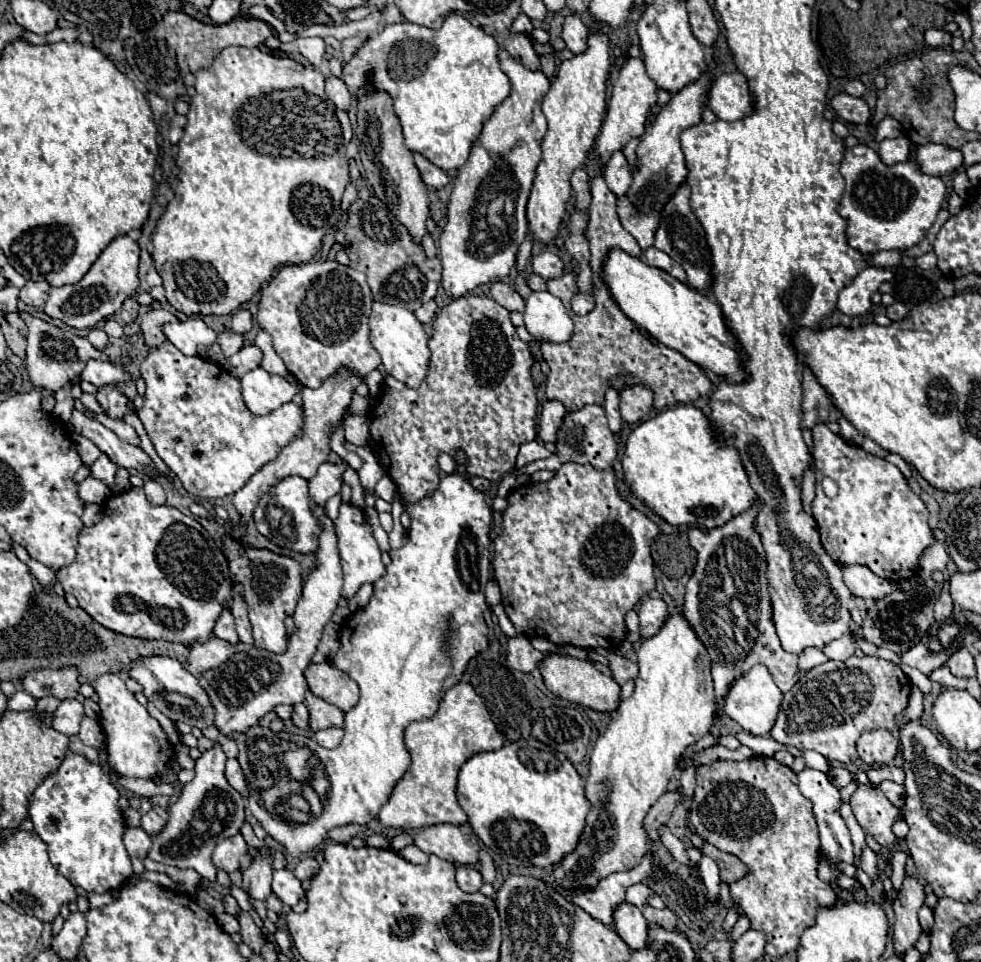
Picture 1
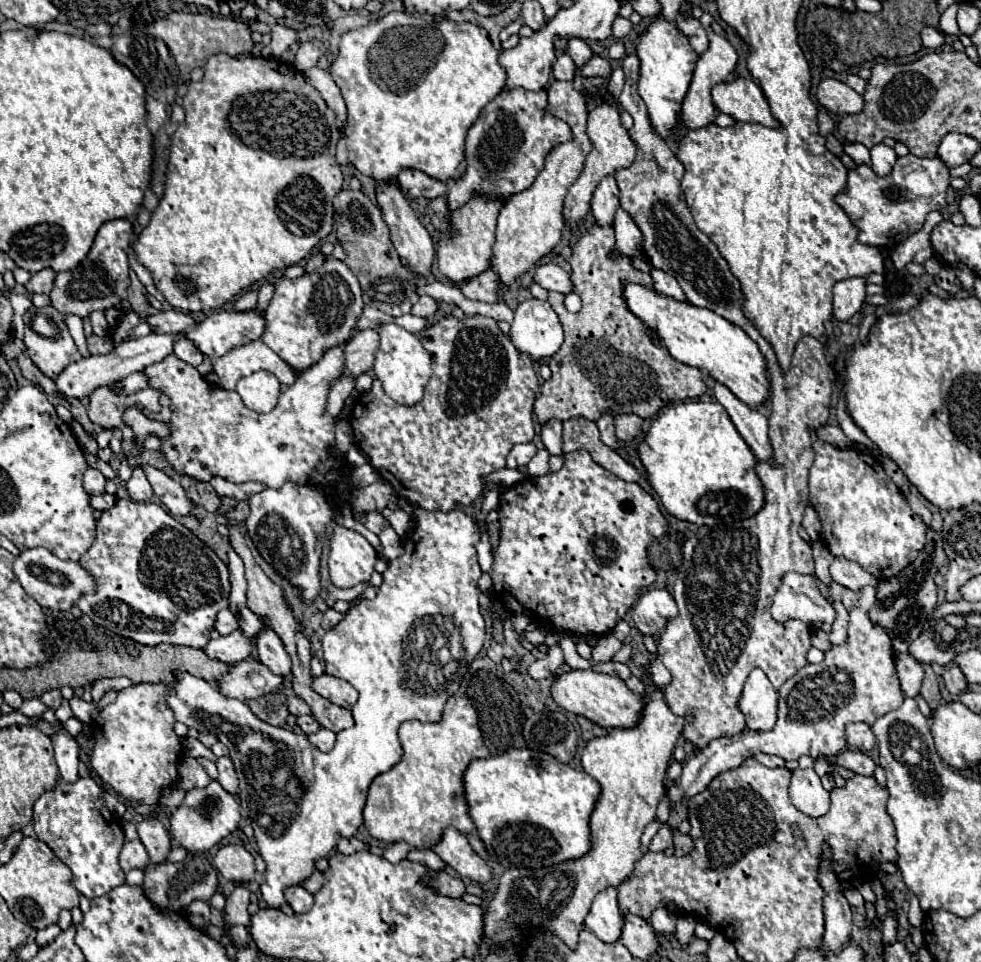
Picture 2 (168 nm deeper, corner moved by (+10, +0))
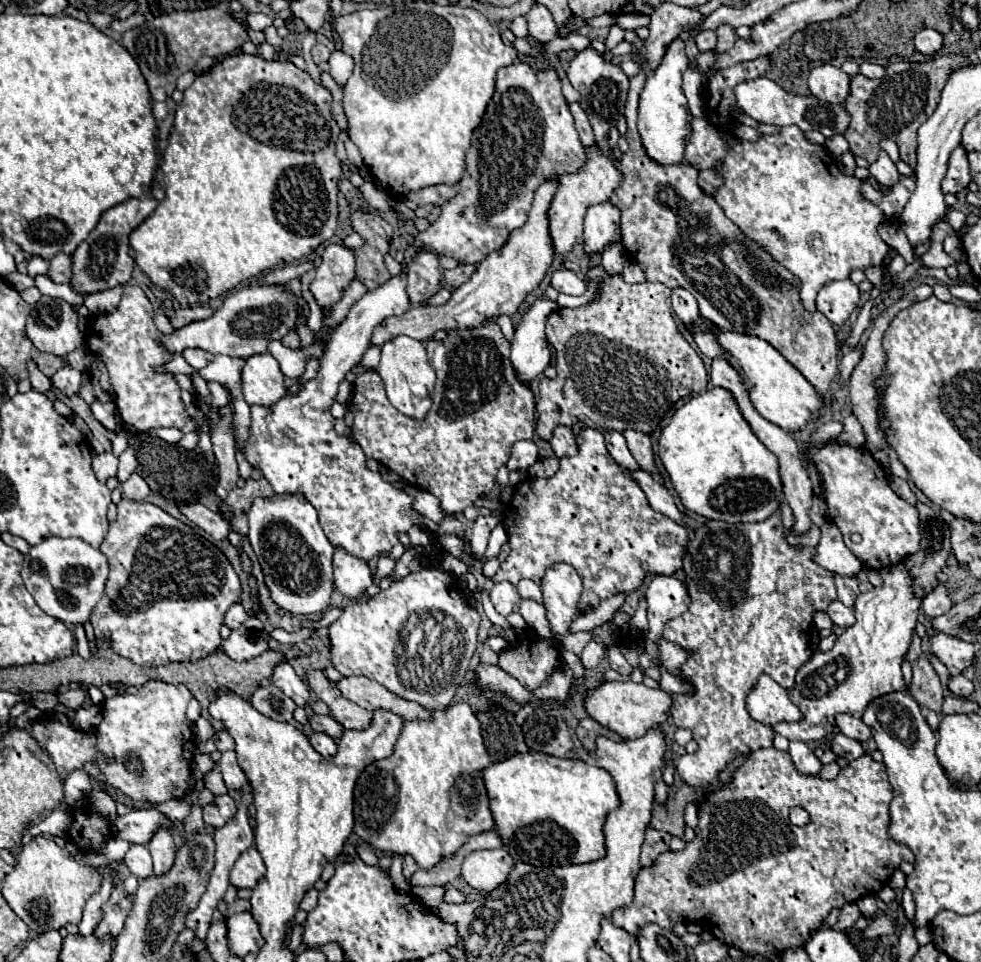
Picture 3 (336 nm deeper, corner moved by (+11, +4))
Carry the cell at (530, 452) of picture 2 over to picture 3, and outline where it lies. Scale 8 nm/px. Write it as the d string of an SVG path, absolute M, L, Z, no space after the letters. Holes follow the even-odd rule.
M529 440L529 442L515 442L511 458L507 462L509 470L527 470L529 466L533 466L537 462L537 446Z

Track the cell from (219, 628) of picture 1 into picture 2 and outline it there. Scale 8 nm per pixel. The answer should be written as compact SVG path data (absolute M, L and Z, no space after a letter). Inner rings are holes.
M220 610L218 616L216 616L216 626L220 636L228 636L236 630L236 618L232 618L232 612L230 610Z

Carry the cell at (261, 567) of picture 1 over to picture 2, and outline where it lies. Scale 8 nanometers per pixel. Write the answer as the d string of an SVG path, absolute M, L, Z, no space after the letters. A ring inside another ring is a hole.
M264 620L262 622L262 630L256 636L256 650L260 660L274 672L274 674L284 674L284 678L290 680L290 656L284 648L284 642L280 640L280 636L272 630L272 626L268 626Z

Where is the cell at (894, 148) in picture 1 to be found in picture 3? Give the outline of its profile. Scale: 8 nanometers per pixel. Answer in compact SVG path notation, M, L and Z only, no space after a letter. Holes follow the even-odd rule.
M881 152L879 158L877 158L877 162L873 162L869 166L869 172L885 188L889 188L889 186L893 186L893 184L899 182L899 172L897 172L893 160L885 152Z

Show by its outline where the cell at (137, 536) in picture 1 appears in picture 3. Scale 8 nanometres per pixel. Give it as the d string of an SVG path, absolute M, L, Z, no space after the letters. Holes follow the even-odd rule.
M121 498L121 502L117 504L117 520L109 526L109 532L101 544L101 550L103 550L103 554L107 554L107 558L111 562L111 572L109 572L109 580L105 586L105 594L103 594L99 606L95 608L95 614L91 614L91 626L95 628L95 638L109 638L109 642L111 642L109 648L115 654L129 658L131 662L135 662L139 666L161 666L161 664L171 664L171 662L197 662L221 648L219 628L223 626L225 612L229 610L229 606L241 600L241 582L239 582L237 572L225 558L225 554L213 542L209 542L207 538L197 534L191 526L175 520L173 516L169 516L167 512L163 512L161 508L157 508L149 502L131 502L127 498Z

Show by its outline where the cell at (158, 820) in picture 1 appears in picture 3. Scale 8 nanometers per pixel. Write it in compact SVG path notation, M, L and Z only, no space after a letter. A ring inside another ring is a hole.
M159 830L159 834L155 834L155 838L149 842L147 848L149 848L151 856L153 856L155 874L157 876L165 874L173 866L173 860L175 860L175 854L177 854L173 838L165 830Z

